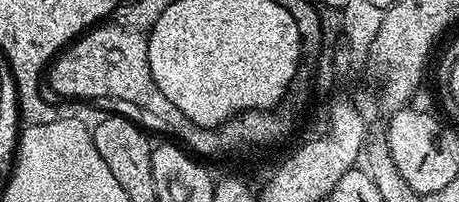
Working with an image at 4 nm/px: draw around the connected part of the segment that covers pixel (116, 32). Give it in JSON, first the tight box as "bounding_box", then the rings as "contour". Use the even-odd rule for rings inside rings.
{"bounding_box":[47,21,201,145],"contour":[[[117,21],[102,22],[74,39],[53,60],[47,71],[48,90],[50,87],[65,99],[102,99],[146,132],[155,131],[158,136],[172,137],[178,144],[182,144],[184,139],[189,139],[189,145],[201,143],[201,127],[188,119],[177,106],[171,105],[171,101],[163,97],[163,89],[155,85],[149,52],[143,49],[146,43],[146,36],[136,26],[122,25]],[[165,119],[169,119],[168,129],[165,128]]]}

